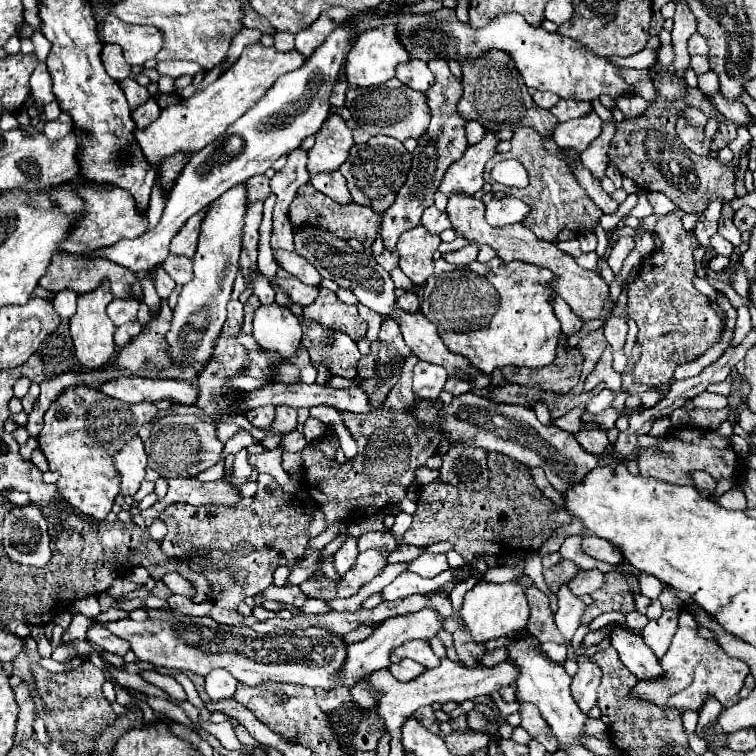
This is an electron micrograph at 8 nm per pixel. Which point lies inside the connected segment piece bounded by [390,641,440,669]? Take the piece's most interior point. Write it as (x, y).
(419, 651)

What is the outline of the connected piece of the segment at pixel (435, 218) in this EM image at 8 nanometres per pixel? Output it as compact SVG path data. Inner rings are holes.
M434 205L424 211L420 223L422 223L422 227L424 227L426 231L432 231L434 235L440 233L440 231L444 231L444 229L450 229L450 227L452 227L446 211L438 211Z

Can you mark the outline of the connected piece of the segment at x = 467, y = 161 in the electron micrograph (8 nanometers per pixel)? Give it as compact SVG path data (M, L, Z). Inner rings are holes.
M486 133L486 137L478 145L468 147L466 153L448 167L444 179L440 181L438 191L444 195L454 195L454 193L474 195L476 191L480 191L484 185L482 179L484 165L494 155L496 143L498 141L492 137L492 133Z

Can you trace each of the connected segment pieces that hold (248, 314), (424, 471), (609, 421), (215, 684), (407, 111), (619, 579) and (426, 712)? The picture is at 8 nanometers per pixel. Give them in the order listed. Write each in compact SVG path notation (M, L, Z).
M252 295L246 303L244 303L244 333L252 333L252 317L254 317L254 311L260 307L256 295Z
M426 466L420 467L416 472L416 482L420 486L431 483L439 476L438 470L431 470Z
M610 407L610 409L606 409L606 411L602 411L602 413L596 413L596 415L592 415L592 413L586 411L586 413L582 415L582 421L584 421L584 423L602 425L604 429L612 429L612 427L616 427L616 419L618 419L620 415L630 417L630 415L642 413L642 411L644 411L644 407L638 407L636 411L632 411L632 409L614 409L614 407Z
M214 669L206 675L206 693L210 695L210 699L220 701L220 699L228 699L236 693L238 689L238 681L230 671L224 669Z
M390 79L380 87L356 87L356 89L348 87L346 107L350 109L352 119L356 119L358 125L370 135L388 135L400 141L408 137L418 139L430 123L430 111L428 111L424 93L418 93L418 91L412 91L410 87L400 85L398 79Z
M610 571L604 575L604 585L600 587L600 591L596 591L592 595L594 603L586 609L582 623L588 625L594 617L598 617L600 613L606 611L620 611L620 613L630 613L634 611L634 599L628 591L628 583L624 579L622 573Z
M428 705L428 707L420 707L420 711L416 711L416 715L414 715L418 721L420 721L420 725L422 727L426 727L428 731L432 731L432 733L440 733L440 723L438 723L438 719L436 719L436 715L434 715L434 709Z

